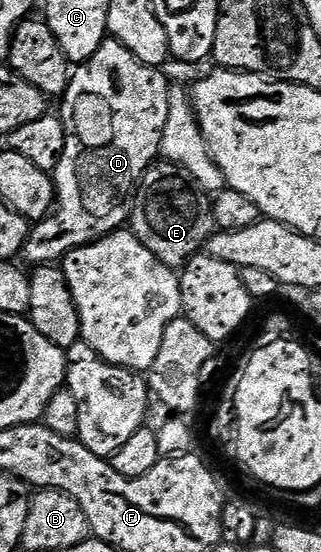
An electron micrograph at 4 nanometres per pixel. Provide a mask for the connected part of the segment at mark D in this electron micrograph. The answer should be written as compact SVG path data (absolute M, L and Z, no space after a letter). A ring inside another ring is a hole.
M108 37L88 62L80 62L74 67L71 83L61 96L61 117L67 135L65 152L53 172L57 209L53 216L30 227L21 251L24 263L31 262L32 267L58 263L70 250L95 242L106 234L114 234L130 223L136 187L142 182L144 172L160 157L165 124L169 120L173 87L163 73L160 67L137 60L125 44L113 37Z

